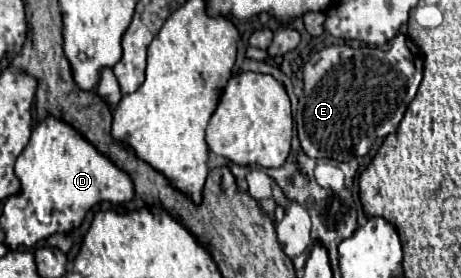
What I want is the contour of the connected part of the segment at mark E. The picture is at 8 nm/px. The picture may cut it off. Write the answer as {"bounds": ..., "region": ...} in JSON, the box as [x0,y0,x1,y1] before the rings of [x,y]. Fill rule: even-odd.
{"bounds":[295,34,423,162],"region":[[[397,34],[389,50],[351,48],[349,44],[323,48],[303,68],[305,88],[295,116],[303,152],[309,158],[331,158],[337,162],[345,162],[355,156],[365,156],[377,138],[385,138],[387,134],[397,130],[407,106],[415,98],[421,78],[423,78],[423,54],[405,34]]]}

